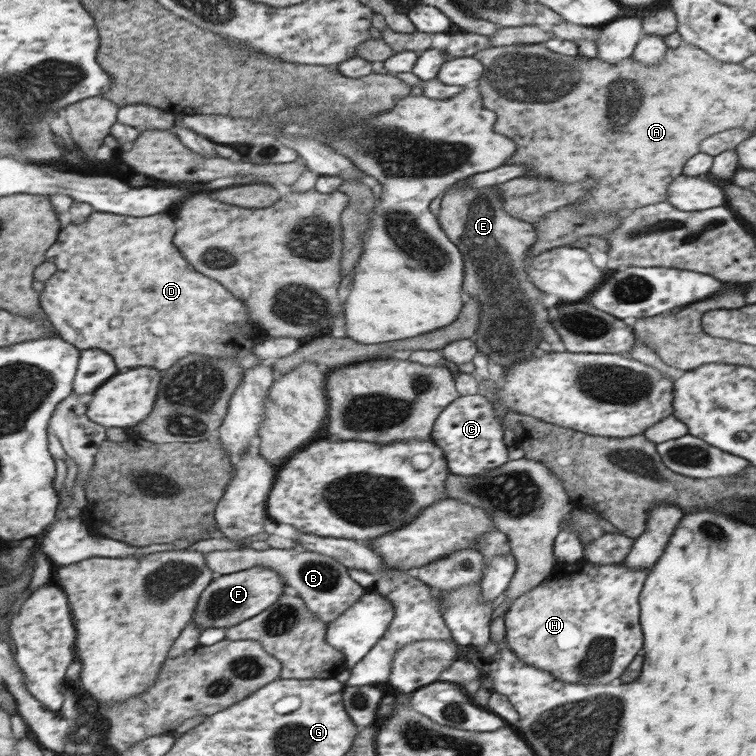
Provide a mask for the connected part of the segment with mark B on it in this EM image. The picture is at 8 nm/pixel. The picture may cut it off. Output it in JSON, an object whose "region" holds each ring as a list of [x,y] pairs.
{"region":[[[244,546],[240,549],[213,550],[204,554],[204,566],[212,571],[215,577],[247,570],[253,566],[265,566],[277,572],[283,578],[284,584],[291,586],[296,596],[304,601],[309,612],[313,612],[313,616],[325,622],[325,625],[333,622],[339,614],[343,614],[366,592],[366,589],[349,578],[348,571],[343,566],[317,552],[298,548],[291,548],[291,550],[269,548],[257,551]]]}

